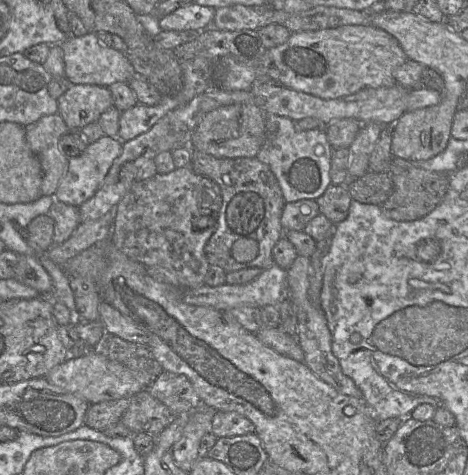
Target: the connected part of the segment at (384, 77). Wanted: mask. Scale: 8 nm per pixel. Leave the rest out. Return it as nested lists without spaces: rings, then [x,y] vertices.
[[[344,25],[291,33],[285,43],[267,50],[259,76],[322,99],[337,99],[365,88],[394,86],[393,72],[407,60],[399,42],[386,31],[372,25]]]

